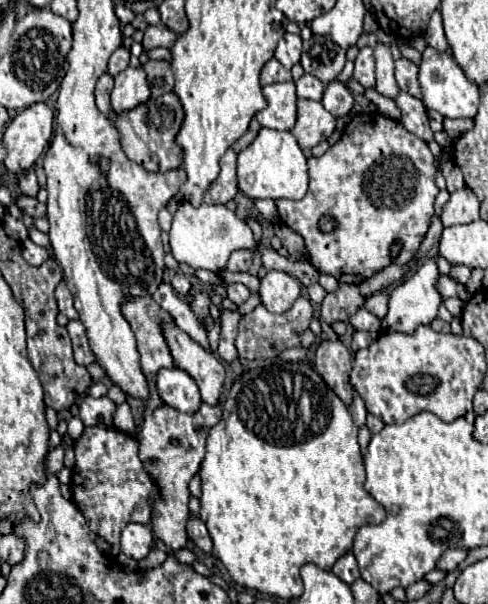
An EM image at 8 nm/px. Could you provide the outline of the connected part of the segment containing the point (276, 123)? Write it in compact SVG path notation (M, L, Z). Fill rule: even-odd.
M269 84L263 86L263 96L267 98L267 108L257 112L257 120L263 128L271 130L291 130L295 126L295 84Z

